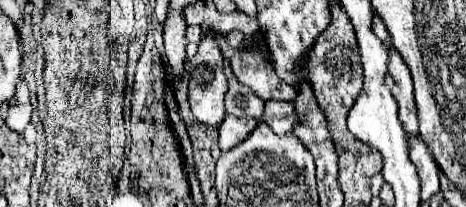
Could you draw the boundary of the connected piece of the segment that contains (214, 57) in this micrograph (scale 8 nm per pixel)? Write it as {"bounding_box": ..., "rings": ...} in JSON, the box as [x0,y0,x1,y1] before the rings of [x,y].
{"bounding_box":[188,35,228,127],"rings":[[[204,35],[204,39],[200,41],[198,53],[190,59],[188,63],[188,73],[190,73],[190,107],[194,111],[194,117],[200,123],[206,123],[210,127],[218,127],[224,119],[224,95],[228,91],[228,83],[226,83],[226,75],[222,69],[222,55],[220,55],[220,47],[218,43],[210,37]]]}

